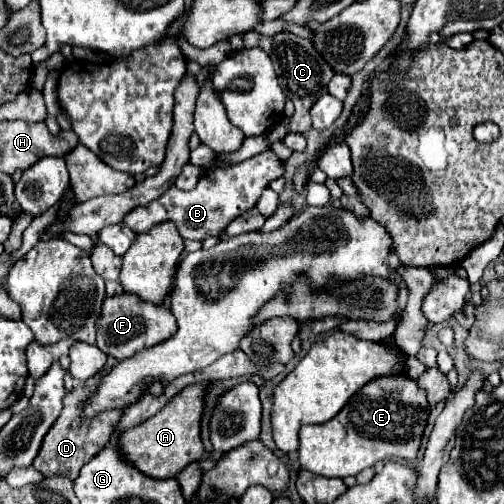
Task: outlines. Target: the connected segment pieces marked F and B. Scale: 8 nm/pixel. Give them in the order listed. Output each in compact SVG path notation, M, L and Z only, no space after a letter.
M132 294L108 296L96 322L96 346L102 348L104 354L122 360L134 356L146 346L154 346L154 342L162 342L162 338L168 338L170 334L174 334L174 330L174 316L166 306L154 306L152 302L146 302Z
M260 152L256 156L252 156L250 160L244 160L240 164L230 164L224 168L216 168L216 170L206 170L202 174L202 178L198 180L196 188L190 192L178 190L176 186L170 186L170 190L166 190L160 198L148 202L146 206L136 206L132 208L122 222L132 228L134 232L140 232L140 224L144 228L152 228L160 222L174 222L180 236L188 238L188 240L204 240L208 236L222 236L226 232L226 226L236 220L240 214L244 214L246 210L250 210L252 206L256 206L262 190L276 178L280 178L284 174L284 166L280 162L280 158L272 152Z

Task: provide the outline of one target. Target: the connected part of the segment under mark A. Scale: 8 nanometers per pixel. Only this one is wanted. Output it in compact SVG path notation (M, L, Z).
M210 382L186 386L174 398L170 398L168 404L156 416L152 416L150 420L142 422L136 428L126 430L118 442L124 456L134 466L138 466L138 470L154 478L174 478L188 464L198 462L204 456L204 444L200 438L200 422L202 422L204 398L206 398L208 386Z

